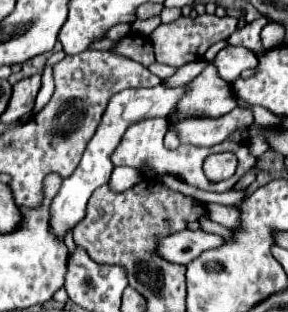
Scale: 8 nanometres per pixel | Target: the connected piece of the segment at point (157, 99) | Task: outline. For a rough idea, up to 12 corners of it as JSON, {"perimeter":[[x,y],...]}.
{"perimeter":[[183,88],[115,94],[73,174],[51,202],[51,234],[65,238],[92,193],[109,182],[129,124],[169,116]]}

